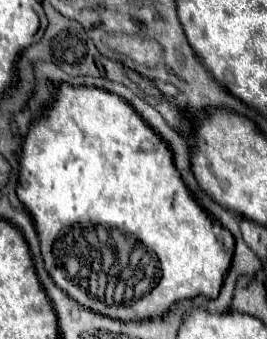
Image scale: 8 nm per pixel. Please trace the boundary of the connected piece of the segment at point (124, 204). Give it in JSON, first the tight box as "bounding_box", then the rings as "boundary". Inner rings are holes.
{"bounding_box":[16,84,234,322],"boundary":[[[68,84],[58,88],[50,112],[32,124],[26,134],[16,192],[34,218],[44,266],[52,280],[78,304],[102,316],[124,322],[148,320],[164,316],[164,312],[178,300],[196,296],[216,298],[224,284],[224,276],[232,266],[234,236],[222,224],[212,220],[190,194],[174,166],[170,146],[128,102],[102,88]],[[108,226],[118,228],[118,232],[112,234],[112,240],[102,240],[110,234]],[[154,278],[160,278],[162,286],[150,286]]]}

